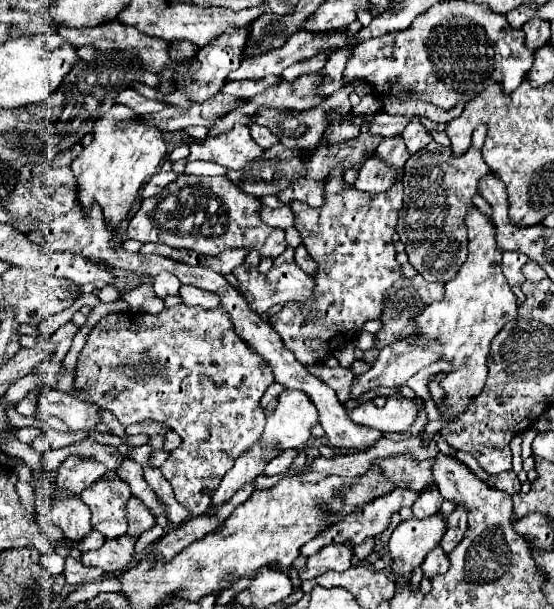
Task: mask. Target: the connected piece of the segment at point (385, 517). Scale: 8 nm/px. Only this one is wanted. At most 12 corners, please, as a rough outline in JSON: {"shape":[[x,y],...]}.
{"shape":[[395,488],[347,513],[317,539],[359,545],[411,507],[415,491]]}

